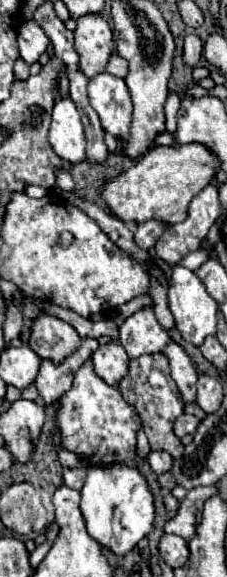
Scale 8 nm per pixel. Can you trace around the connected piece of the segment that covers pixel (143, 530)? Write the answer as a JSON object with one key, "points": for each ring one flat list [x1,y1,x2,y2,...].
{"points":[[114,463,110,467,90,465,86,473,88,475,80,491,80,509,86,519,86,529,102,547,114,551,116,555,126,555,152,529,156,517,152,489,142,471,126,463]]}

